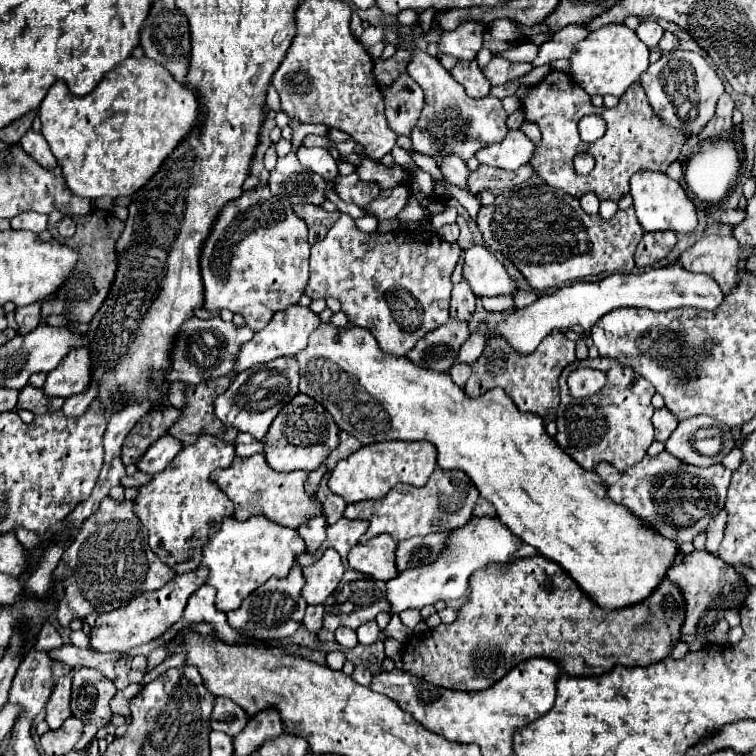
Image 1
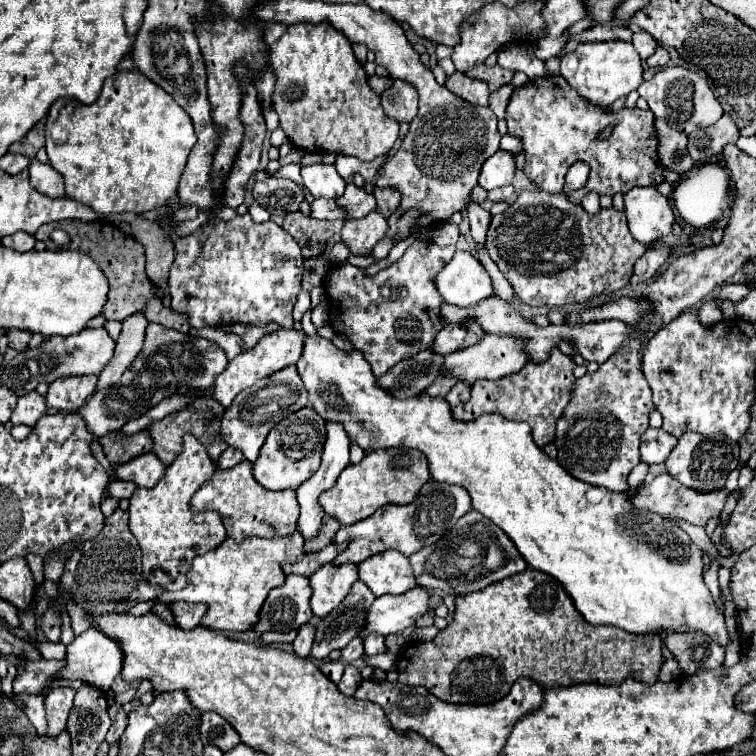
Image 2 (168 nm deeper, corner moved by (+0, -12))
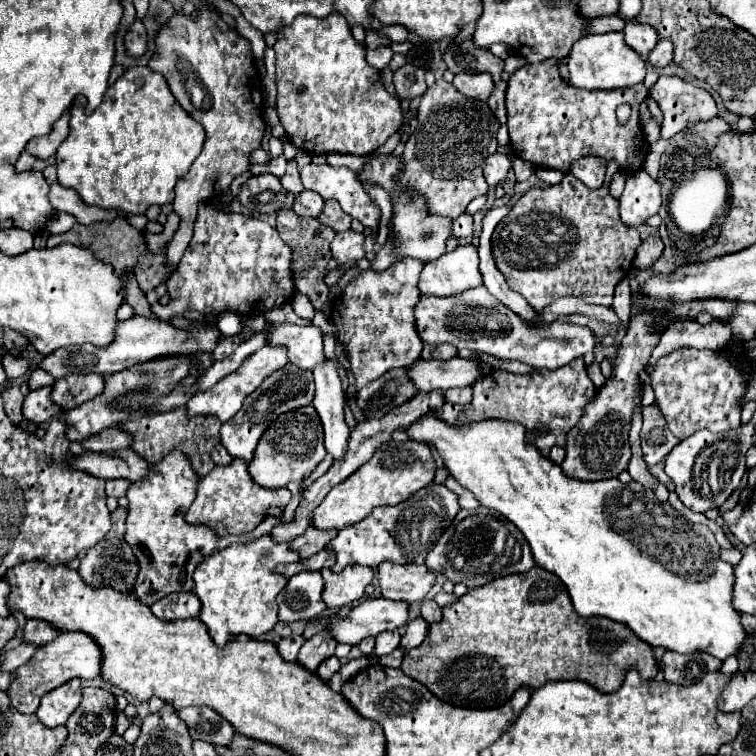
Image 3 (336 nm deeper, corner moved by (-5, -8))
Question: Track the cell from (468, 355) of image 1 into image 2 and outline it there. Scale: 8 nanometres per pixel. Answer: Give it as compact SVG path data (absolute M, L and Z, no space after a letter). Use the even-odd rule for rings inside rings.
M446 374L446 376L438 378L430 388L426 388L426 392L428 392L430 396L446 396L456 382L458 382L456 376L448 376L448 374Z

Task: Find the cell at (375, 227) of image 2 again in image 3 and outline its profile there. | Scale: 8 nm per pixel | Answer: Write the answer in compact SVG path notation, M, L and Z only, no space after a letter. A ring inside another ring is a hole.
M345 230L345 232L337 232L335 240L331 242L331 258L337 260L337 264L345 264L351 260L359 260L365 256L363 252L363 240L365 236L353 230Z

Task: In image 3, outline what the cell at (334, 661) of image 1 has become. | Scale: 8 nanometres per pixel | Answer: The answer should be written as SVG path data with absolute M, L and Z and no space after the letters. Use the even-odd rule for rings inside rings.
M331 656L331 658L327 658L327 660L317 668L317 672L315 672L315 674L317 674L321 680L325 680L325 682L327 682L327 680L329 680L329 678L339 670L339 668L341 668L339 658L337 658L337 656Z

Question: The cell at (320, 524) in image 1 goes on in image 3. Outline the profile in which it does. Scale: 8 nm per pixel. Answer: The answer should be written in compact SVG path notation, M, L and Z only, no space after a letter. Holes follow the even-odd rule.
M333 360L317 364L313 368L313 382L313 408L317 410L325 430L325 448L333 458L339 458L347 450L347 436L351 430L343 418L345 392L337 376L337 364Z

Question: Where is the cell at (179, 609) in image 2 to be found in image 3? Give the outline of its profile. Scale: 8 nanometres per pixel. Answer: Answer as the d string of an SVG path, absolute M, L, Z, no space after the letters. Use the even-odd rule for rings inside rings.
M179 592L179 594L171 594L157 600L151 606L151 612L159 616L159 620L175 621L197 618L199 608L201 608L199 598L193 592L187 592L187 594Z

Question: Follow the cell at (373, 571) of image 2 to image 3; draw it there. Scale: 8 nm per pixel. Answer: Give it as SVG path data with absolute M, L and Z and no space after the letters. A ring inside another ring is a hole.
M387 564L379 566L379 588L381 594L389 600L403 600L403 602L419 602L425 594L433 588L435 574L423 564Z

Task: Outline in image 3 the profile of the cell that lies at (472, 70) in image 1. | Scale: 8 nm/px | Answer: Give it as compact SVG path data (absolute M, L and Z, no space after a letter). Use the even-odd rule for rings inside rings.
M487 72L483 74L457 74L453 80L453 86L467 98L475 100L487 100L491 90L493 90L493 80Z

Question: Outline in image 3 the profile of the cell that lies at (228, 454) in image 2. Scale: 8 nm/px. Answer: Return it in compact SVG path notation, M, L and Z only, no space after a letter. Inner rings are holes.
M221 444L215 446L215 450L211 452L211 458L213 458L213 462L219 464L219 466L227 466L227 464L231 464L231 460L233 460L233 458L225 452L225 448L223 448Z

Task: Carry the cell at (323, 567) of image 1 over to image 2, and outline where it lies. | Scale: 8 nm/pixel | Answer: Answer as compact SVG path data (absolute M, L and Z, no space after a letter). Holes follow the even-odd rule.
M330 562L330 564L324 564L318 572L314 572L310 576L310 586L314 592L310 598L310 606L314 616L324 618L326 614L330 614L350 592L356 580L358 580L358 574L354 564L334 566Z

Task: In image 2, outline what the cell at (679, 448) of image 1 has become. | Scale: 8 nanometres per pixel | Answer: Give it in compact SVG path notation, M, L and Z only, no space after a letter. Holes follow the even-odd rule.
M686 432L678 438L676 448L670 452L664 464L668 474L672 474L680 484L694 488L698 492L712 492L712 490L724 488L728 470L734 470L734 466L738 464L738 458L736 460L730 458L730 442L724 440L722 434L702 436L696 432Z

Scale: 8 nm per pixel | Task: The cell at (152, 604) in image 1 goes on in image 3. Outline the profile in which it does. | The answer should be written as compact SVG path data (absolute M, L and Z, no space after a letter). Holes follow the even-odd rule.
M61 632L55 640L39 646L37 652L33 654L33 658L25 666L19 666L13 672L15 680L11 682L11 686L7 690L11 704L23 714L33 714L39 706L41 696L59 688L61 684L69 682L71 678L97 678L99 660L101 660L99 646L95 644L95 640L91 640L91 636L87 636L83 632Z

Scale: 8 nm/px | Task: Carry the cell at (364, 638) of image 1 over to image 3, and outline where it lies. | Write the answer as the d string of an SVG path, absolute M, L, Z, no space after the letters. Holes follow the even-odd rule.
M397 630L393 632L381 632L377 636L377 642L375 642L375 656L385 656L385 654L391 654L397 646L399 646L399 640L401 640L401 634Z

